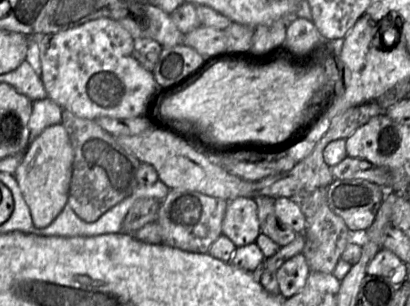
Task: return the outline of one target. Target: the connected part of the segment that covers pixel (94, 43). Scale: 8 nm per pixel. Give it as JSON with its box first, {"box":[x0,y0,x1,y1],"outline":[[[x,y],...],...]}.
{"box":[39,18,158,120],"outline":[[[99,18],[62,32],[44,34],[40,42],[39,54],[41,80],[47,97],[62,109],[67,109],[76,116],[89,120],[103,116],[140,117],[148,96],[158,85],[152,71],[146,70],[133,56],[134,41],[135,39],[123,26],[111,18]]]}

